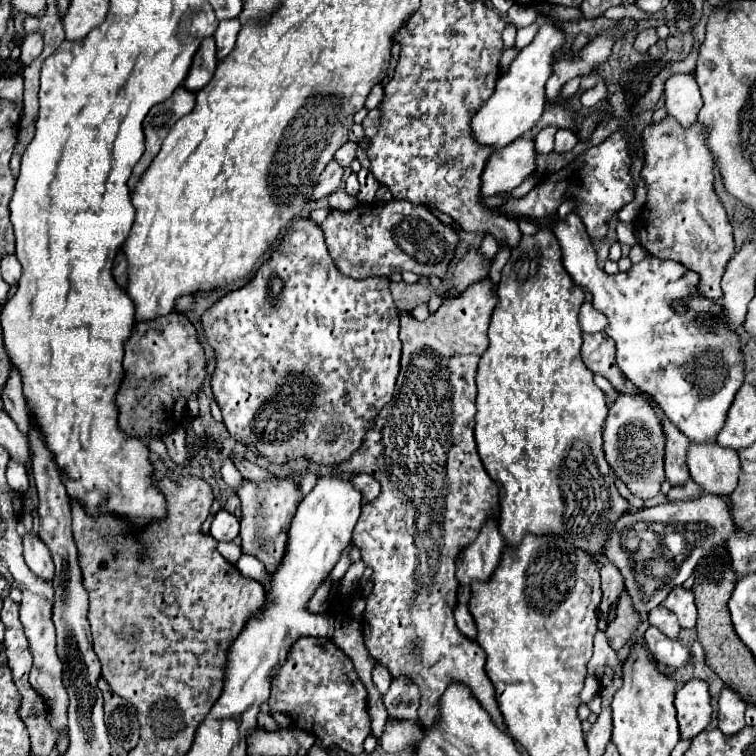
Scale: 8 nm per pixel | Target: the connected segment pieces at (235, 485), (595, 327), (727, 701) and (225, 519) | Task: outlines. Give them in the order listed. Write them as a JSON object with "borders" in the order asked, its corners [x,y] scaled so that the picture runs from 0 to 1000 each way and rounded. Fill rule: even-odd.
{"borders":[[[[296,610],[294,612],[294,634],[307,644],[307,647],[317,647],[320,644],[320,628],[312,620],[312,615],[307,610]]],[[[772,401],[770,411],[767,411],[767,427],[770,427],[772,440],[788,440],[804,430],[804,422],[794,411],[788,411],[783,406],[783,401]]],[[[963,909],[955,911],[952,927],[950,927],[950,962],[958,972],[971,972],[976,970],[987,956],[984,956],[984,940],[987,933],[979,925],[979,919]]],[[[291,673],[280,689],[278,708],[288,716],[307,716],[317,702],[317,687],[310,684],[307,679]]]]}

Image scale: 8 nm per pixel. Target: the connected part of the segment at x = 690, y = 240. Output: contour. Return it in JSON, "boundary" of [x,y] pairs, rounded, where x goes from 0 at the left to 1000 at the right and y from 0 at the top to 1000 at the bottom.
{"boundary":[[[884,152],[852,171],[849,192],[854,200],[849,234],[857,245],[857,266],[841,292],[847,324],[870,343],[889,343],[921,358],[926,364],[923,382],[950,398],[955,393],[952,369],[960,348],[971,340],[971,316],[960,279],[942,250],[944,208],[929,187],[929,171],[923,163],[918,171],[902,171]]]}

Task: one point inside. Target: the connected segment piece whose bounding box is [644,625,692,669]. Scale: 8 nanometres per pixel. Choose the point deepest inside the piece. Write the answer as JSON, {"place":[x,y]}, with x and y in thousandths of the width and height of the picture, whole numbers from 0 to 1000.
{"place":[886,864]}

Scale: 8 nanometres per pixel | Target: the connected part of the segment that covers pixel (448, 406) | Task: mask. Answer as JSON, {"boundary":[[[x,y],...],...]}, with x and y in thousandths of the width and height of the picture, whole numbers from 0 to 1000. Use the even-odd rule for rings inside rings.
{"boundary":[[[638,369],[603,396],[587,396],[582,409],[563,425],[553,425],[542,411],[529,411],[529,451],[532,451],[532,488],[524,504],[519,530],[495,554],[484,583],[463,604],[460,612],[447,615],[442,626],[484,626],[503,639],[503,655],[479,671],[474,694],[468,697],[466,718],[476,726],[479,742],[492,758],[492,787],[481,808],[481,851],[489,866],[508,880],[519,896],[534,893],[556,911],[556,954],[571,959],[577,954],[574,935],[595,901],[616,903],[627,922],[648,940],[653,956],[667,964],[653,933],[653,909],[640,888],[640,864],[635,853],[611,840],[601,821],[601,803],[606,798],[603,742],[611,726],[630,716],[646,684],[659,681],[659,644],[646,631],[635,612],[627,586],[627,549],[630,549],[630,485],[638,467],[646,462],[646,427],[651,409],[659,401],[651,369]]]}

